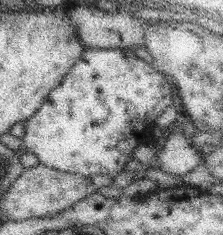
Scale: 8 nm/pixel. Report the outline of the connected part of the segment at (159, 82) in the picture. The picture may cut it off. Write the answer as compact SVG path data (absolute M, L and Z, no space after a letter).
M86 48L81 55L81 58L76 62L76 65L66 74L66 77L61 81L60 86L51 90L47 95L47 100L25 121L26 133L23 137L24 145L28 152L32 152L39 158L40 164L43 166L50 166L56 168L61 172L70 172L71 174L80 174L85 178L95 176L95 174L103 174L103 176L110 176L114 179L119 172L124 170L126 164L133 159L133 150L140 144L152 143L154 137L150 134L151 128L156 123L156 118L171 104L174 104L176 97L171 88L171 82L162 73L159 73L156 67L149 62L137 58L131 49L101 49L101 48Z

